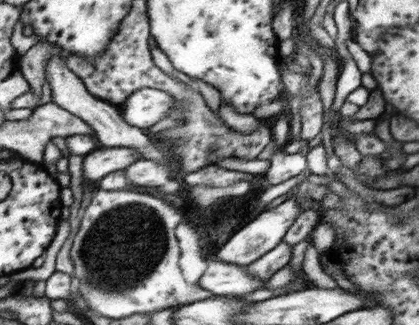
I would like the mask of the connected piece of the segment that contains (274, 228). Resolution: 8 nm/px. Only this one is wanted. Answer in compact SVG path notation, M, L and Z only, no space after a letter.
M298 183L290 188L290 198L287 198L271 209L263 210L230 236L220 246L220 250L216 252L215 259L220 262L245 267L247 264L260 258L268 250L272 250L281 241L281 238L284 237L284 234L288 231L288 227L294 222L294 219L300 214L295 201L297 188Z

